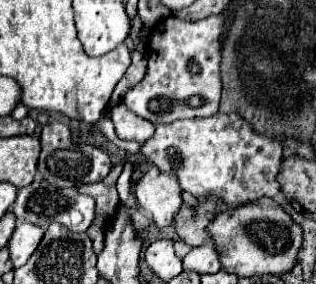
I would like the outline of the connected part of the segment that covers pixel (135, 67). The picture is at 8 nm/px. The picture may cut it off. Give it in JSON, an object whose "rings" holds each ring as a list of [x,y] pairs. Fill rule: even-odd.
{"rings":[[[135,50],[135,52],[133,52],[133,62],[131,62],[129,70],[125,72],[125,76],[121,78],[121,82],[115,86],[115,90],[113,90],[113,94],[111,94],[111,98],[113,98],[115,104],[121,102],[123,96],[125,96],[125,92],[127,92],[129,88],[133,88],[133,86],[143,78],[145,68],[147,68],[147,60],[145,60],[145,56],[143,56],[141,52]]]}

